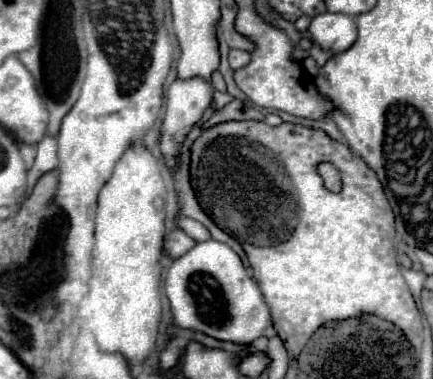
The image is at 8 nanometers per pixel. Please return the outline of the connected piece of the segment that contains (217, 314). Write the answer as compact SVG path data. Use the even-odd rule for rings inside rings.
M217 240L195 244L171 264L165 278L165 294L179 328L203 332L221 342L233 342L237 346L251 344L271 324L271 312L257 282L247 274L241 258Z

